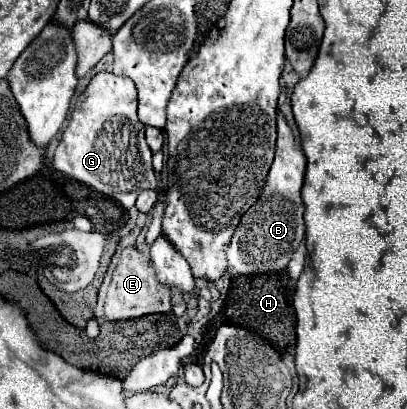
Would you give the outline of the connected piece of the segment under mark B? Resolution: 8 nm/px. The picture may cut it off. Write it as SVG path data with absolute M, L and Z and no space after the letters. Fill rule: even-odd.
M278 115L278 141L276 141L276 155L274 163L268 171L266 185L254 203L250 207L226 249L228 265L240 273L240 275L256 275L266 271L282 271L292 253L298 249L298 245L304 241L304 203L300 199L300 189L304 183L304 169L306 169L306 157L300 147L296 147L294 135L290 125L282 115Z

